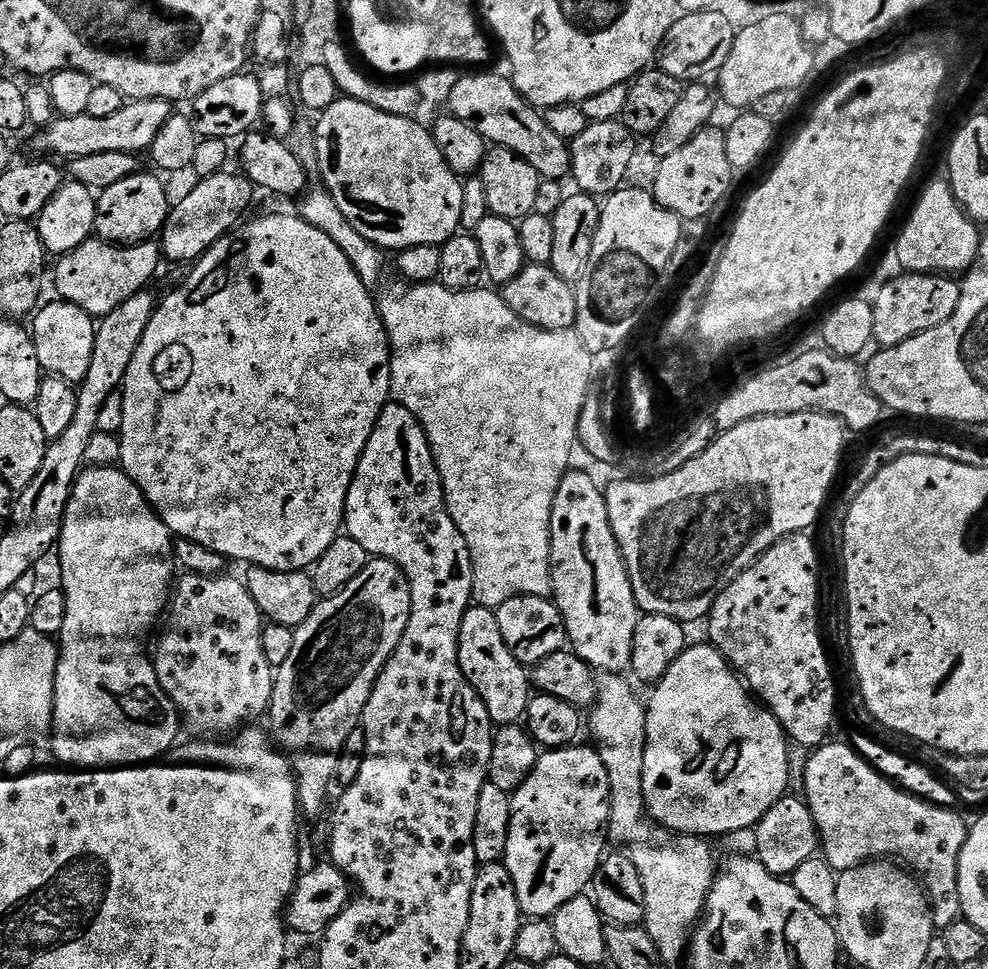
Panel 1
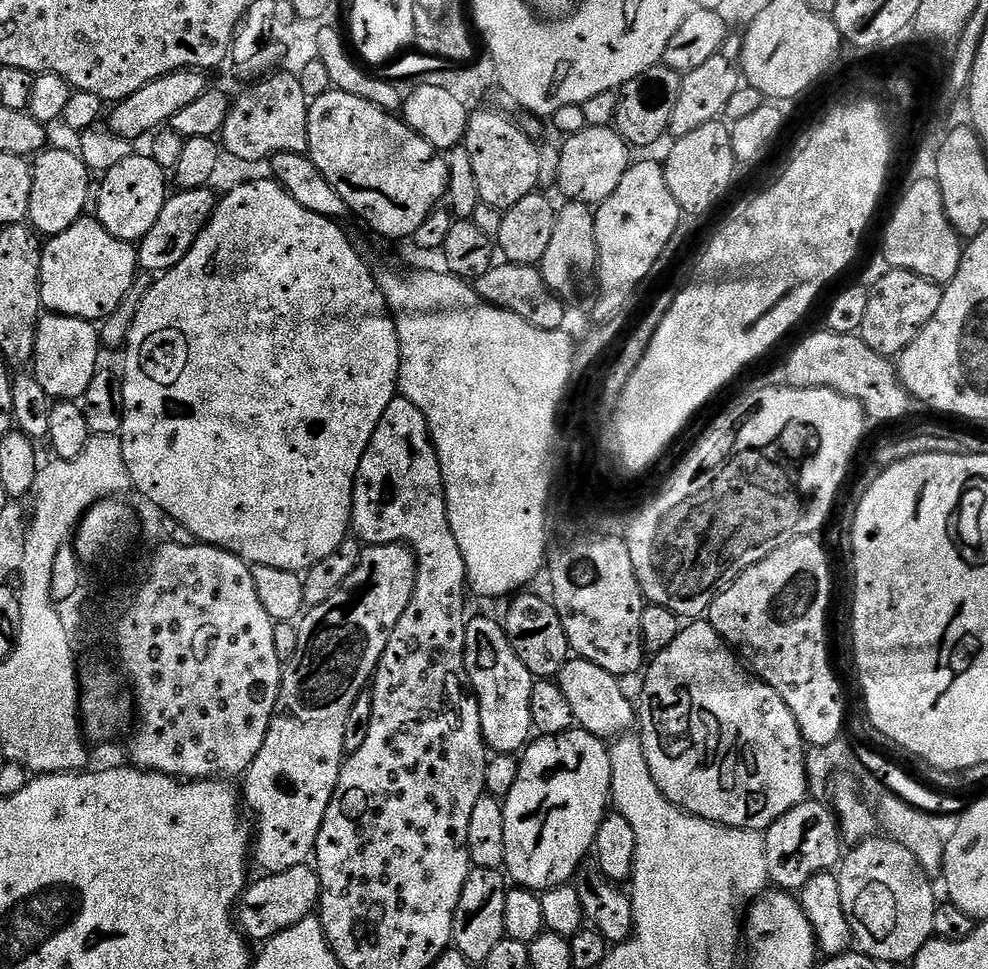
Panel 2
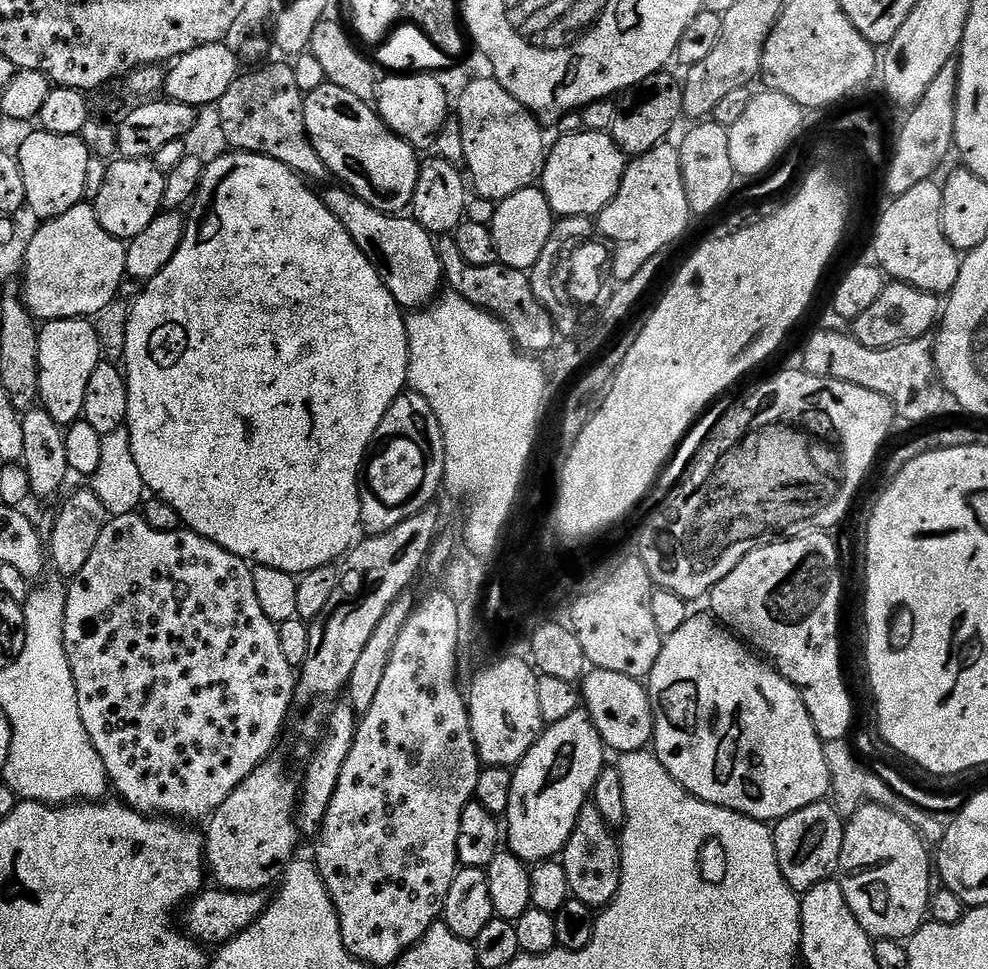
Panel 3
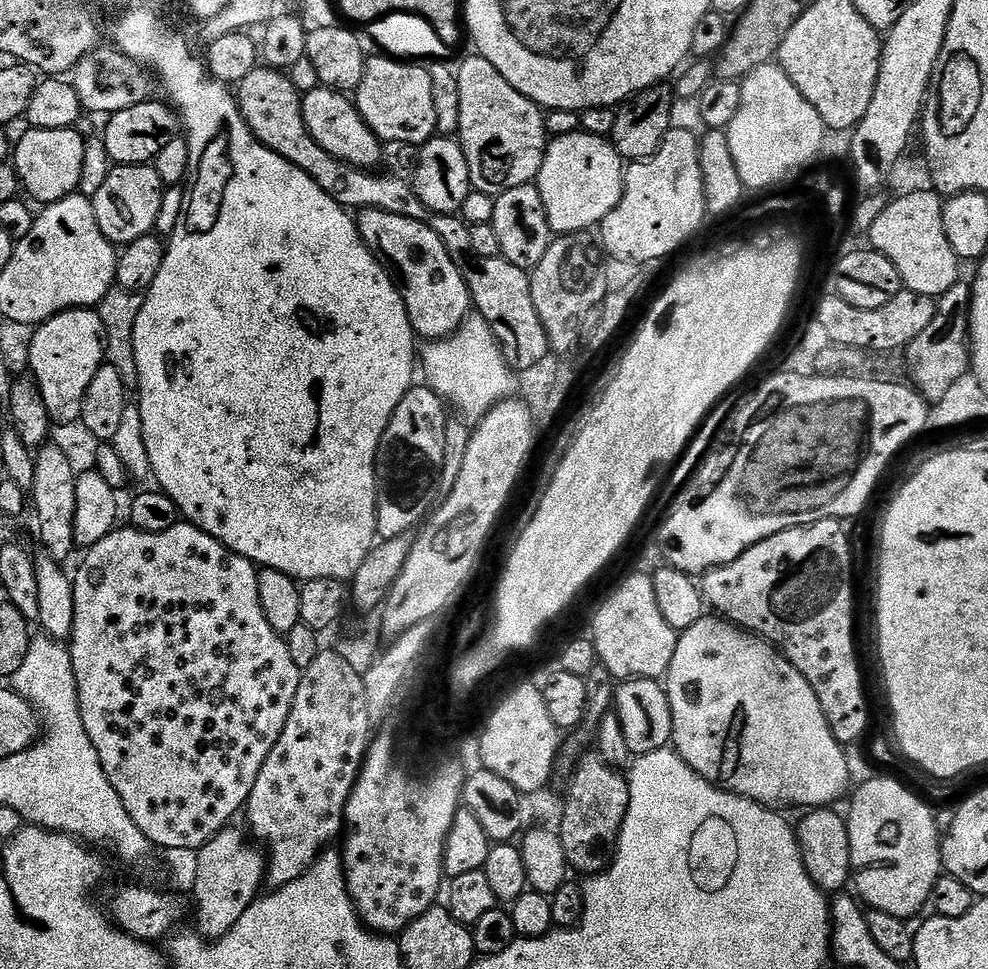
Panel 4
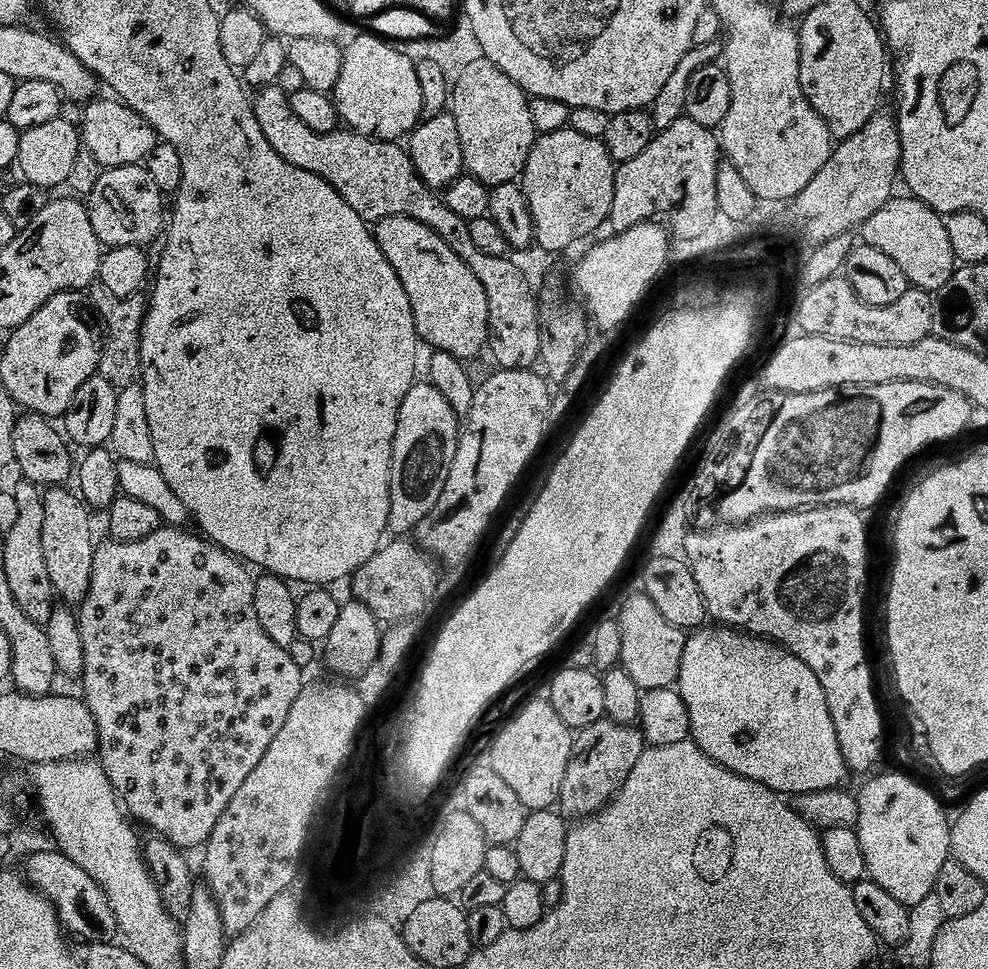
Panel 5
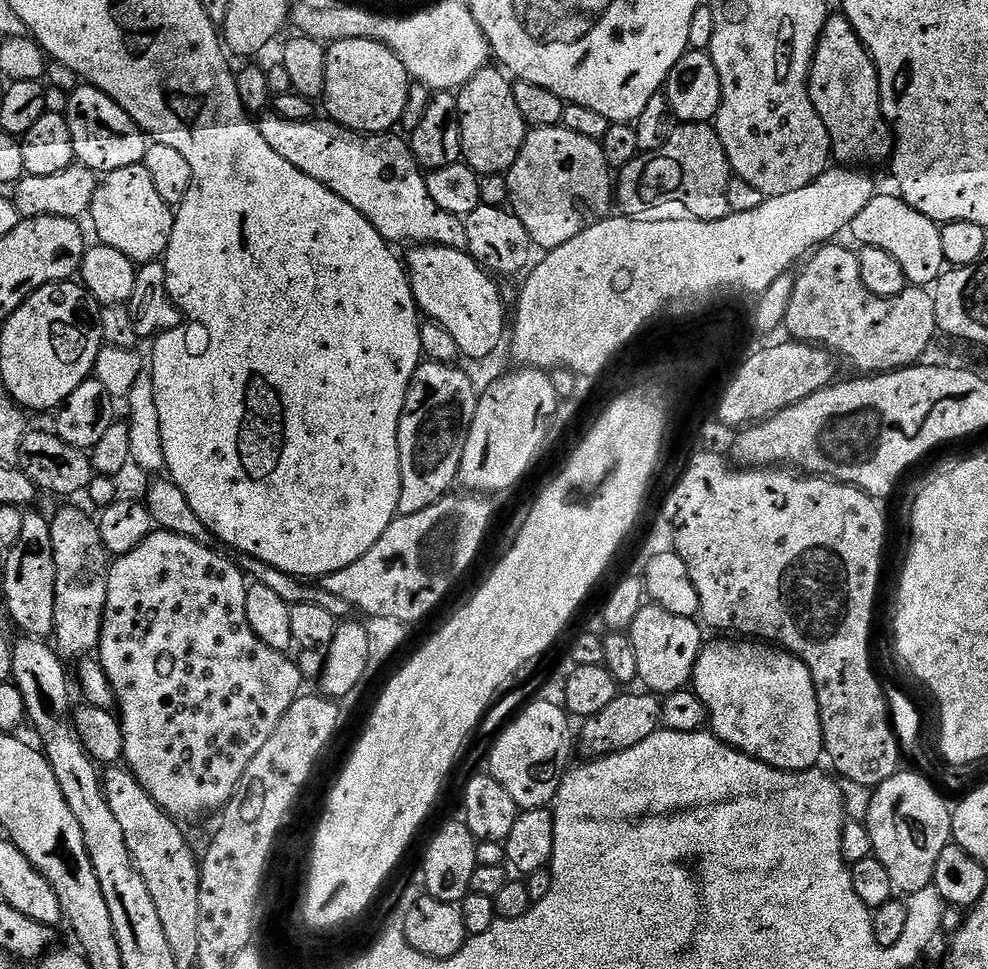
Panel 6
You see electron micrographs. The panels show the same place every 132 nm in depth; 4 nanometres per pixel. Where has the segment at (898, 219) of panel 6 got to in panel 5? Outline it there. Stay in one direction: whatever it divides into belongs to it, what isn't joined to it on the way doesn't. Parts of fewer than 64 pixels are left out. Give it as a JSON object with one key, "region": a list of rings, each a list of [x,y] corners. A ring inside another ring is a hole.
{"region":[[[915,198],[893,199],[878,214],[874,214],[862,226],[864,240],[889,256],[900,267],[900,272],[909,280],[913,289],[931,294],[939,293],[950,282],[958,267],[954,246],[950,246],[950,234],[946,234],[946,223],[928,205]]]}

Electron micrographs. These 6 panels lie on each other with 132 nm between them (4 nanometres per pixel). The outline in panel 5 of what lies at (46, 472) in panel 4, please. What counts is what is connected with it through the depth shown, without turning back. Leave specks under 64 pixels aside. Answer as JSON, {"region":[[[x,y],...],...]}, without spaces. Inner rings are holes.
{"region":[[[52,486],[44,492],[46,522],[42,522],[42,542],[55,595],[65,605],[79,606],[90,590],[98,540],[92,537],[93,513],[75,491],[68,490],[64,486]]]}

